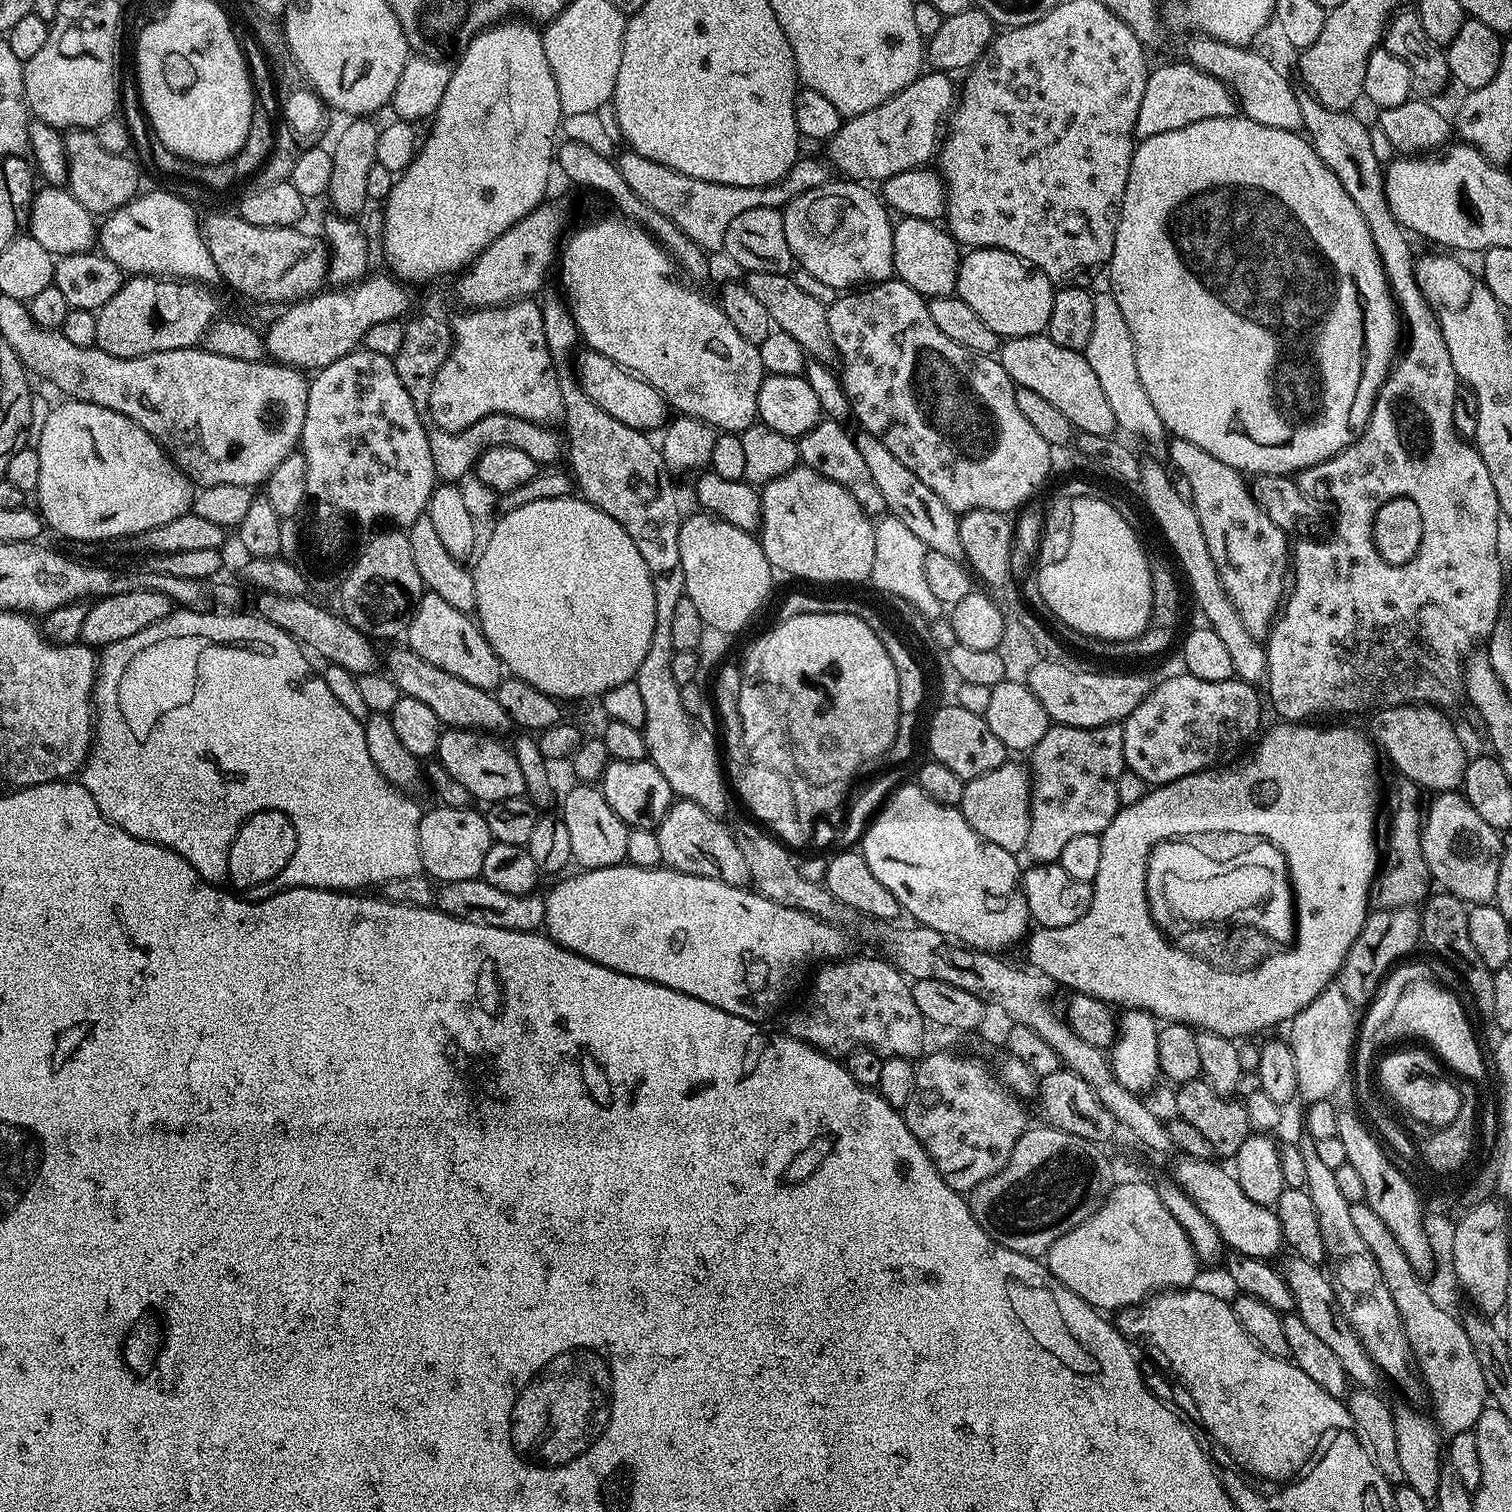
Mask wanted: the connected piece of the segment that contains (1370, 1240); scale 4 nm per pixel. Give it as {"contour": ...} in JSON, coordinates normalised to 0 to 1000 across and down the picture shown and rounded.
{"contour":[[[902,798],[897,798],[896,804],[898,813],[902,817],[902,821],[907,825],[909,832],[917,845],[917,851],[919,851],[919,856],[929,873],[931,887],[937,895],[937,901],[939,903],[939,909],[944,916],[946,929],[950,931],[950,940],[954,944],[958,944],[958,948],[960,948],[976,945],[985,924],[983,911],[980,910],[980,903],[978,903],[975,890],[972,889],[972,885],[970,885],[968,875],[965,872],[962,873],[942,853],[942,847],[934,839],[933,832],[930,832],[927,824],[910,804]]]}

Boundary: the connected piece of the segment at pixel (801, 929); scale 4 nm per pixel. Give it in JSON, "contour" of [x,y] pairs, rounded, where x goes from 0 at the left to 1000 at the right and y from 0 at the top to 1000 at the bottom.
{"contour":[[[416,570],[412,571],[404,571],[400,574],[390,574],[382,576],[382,579],[376,579],[370,582],[360,593],[360,610],[359,613],[362,618],[364,619],[368,624],[376,627],[384,632],[390,634],[401,640],[409,642],[411,644],[417,644],[419,647],[432,648],[438,652],[443,652],[449,656],[456,657],[470,665],[475,665],[486,672],[490,672],[498,676],[505,676],[505,674],[523,657],[526,653],[526,650],[532,646],[534,638],[542,638],[543,636],[552,636],[556,632],[558,627],[558,619],[555,613],[548,611],[547,608],[542,608],[536,606],[535,603],[515,598],[509,594],[505,593],[501,589],[495,586],[481,585],[474,579],[460,579],[456,577],[450,577],[447,574],[441,573],[426,573]]]}

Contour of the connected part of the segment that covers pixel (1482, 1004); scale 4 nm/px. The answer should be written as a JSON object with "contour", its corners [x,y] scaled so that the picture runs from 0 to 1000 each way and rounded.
{"contour":[[[950,589],[941,596],[938,601],[939,618],[941,624],[945,624],[955,635],[958,635],[964,642],[968,643],[968,651],[974,655],[974,661],[982,673],[986,673],[988,668],[988,642],[983,639],[980,631],[972,622],[971,614],[972,599],[964,593],[954,589]]]}

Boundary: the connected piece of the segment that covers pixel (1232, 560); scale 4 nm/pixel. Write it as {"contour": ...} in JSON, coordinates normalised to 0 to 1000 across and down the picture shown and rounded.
{"contour":[[[775,290],[772,292],[771,302],[775,304],[774,309],[778,309],[786,319],[784,325],[792,340],[792,348],[795,348],[800,369],[803,369],[803,374],[813,398],[819,403],[819,409],[821,409],[821,413],[828,421],[838,421],[851,394],[853,357],[852,360],[850,350],[840,345],[840,340],[829,329],[821,313],[811,308],[811,306],[806,306],[803,300],[798,300],[795,295]]]}

